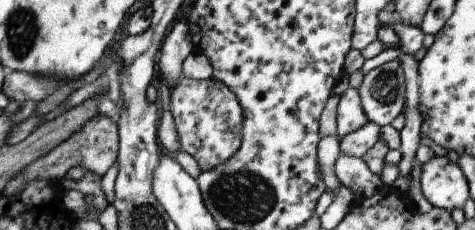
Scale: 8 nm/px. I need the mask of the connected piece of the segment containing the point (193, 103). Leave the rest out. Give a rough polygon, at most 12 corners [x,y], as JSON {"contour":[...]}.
{"contour":[[212,77],[168,87],[183,151],[202,172],[243,144],[243,107]]}

